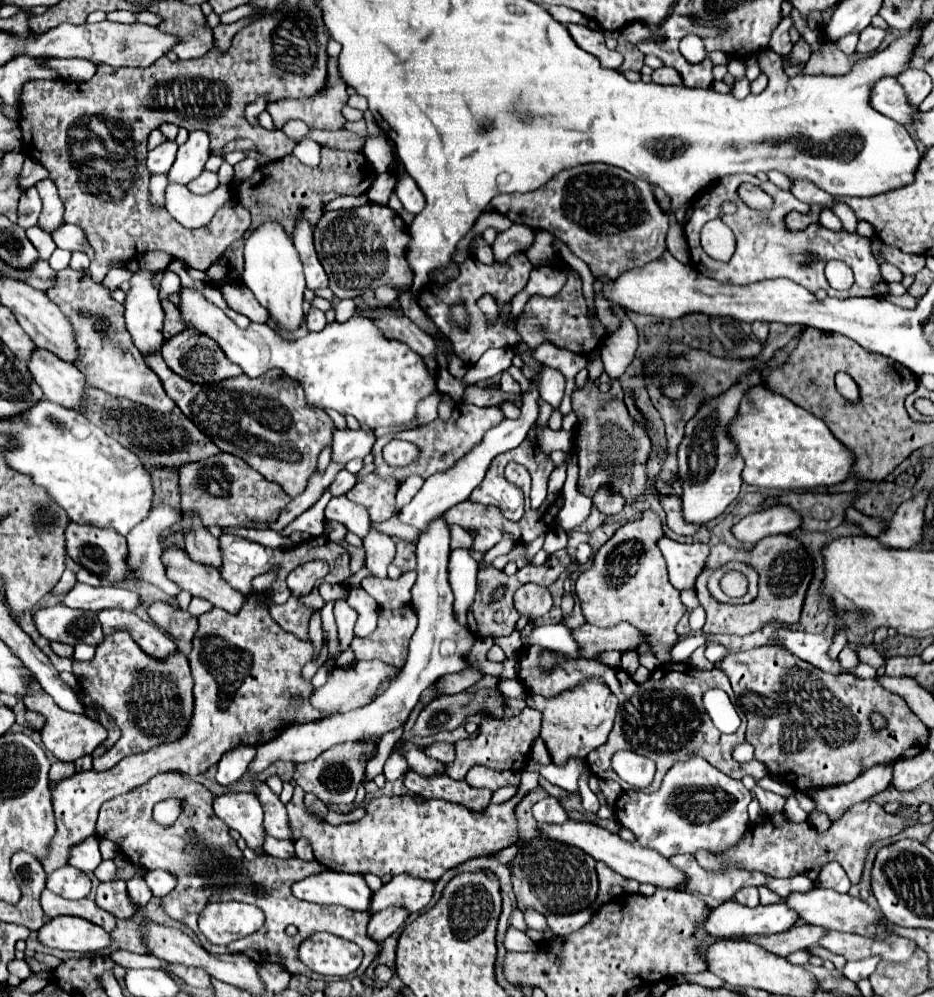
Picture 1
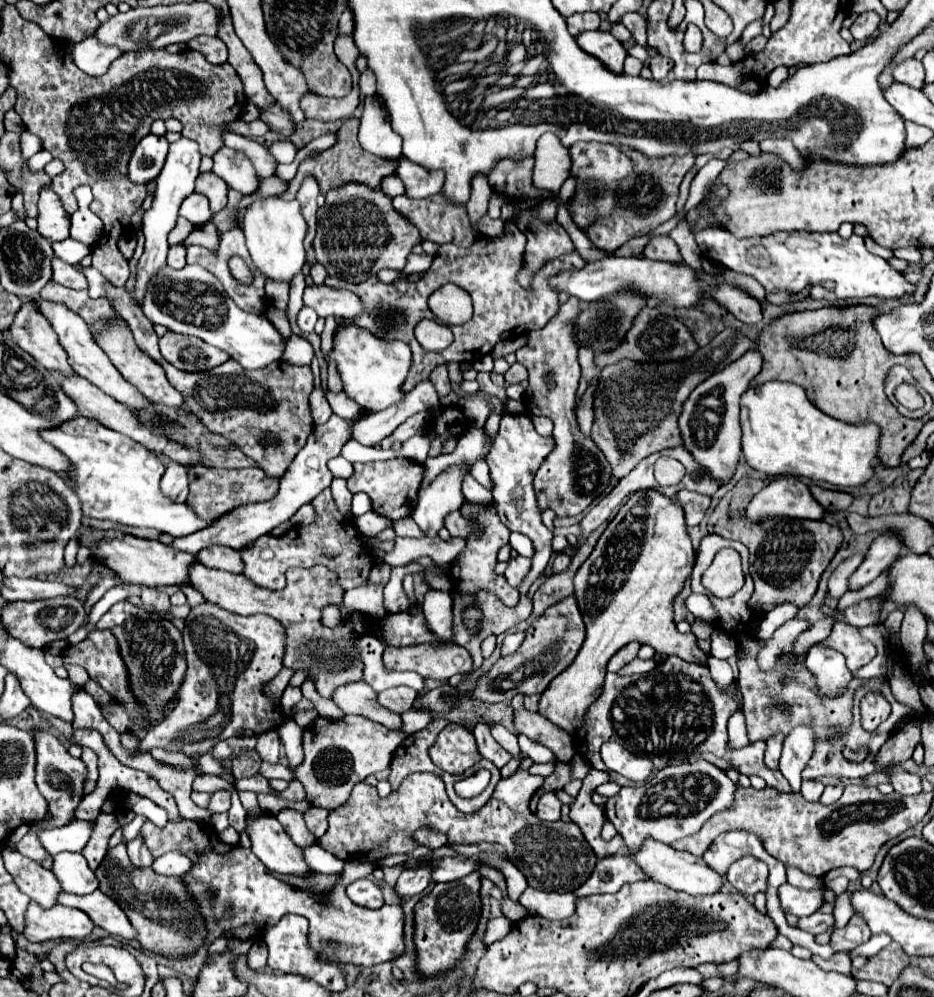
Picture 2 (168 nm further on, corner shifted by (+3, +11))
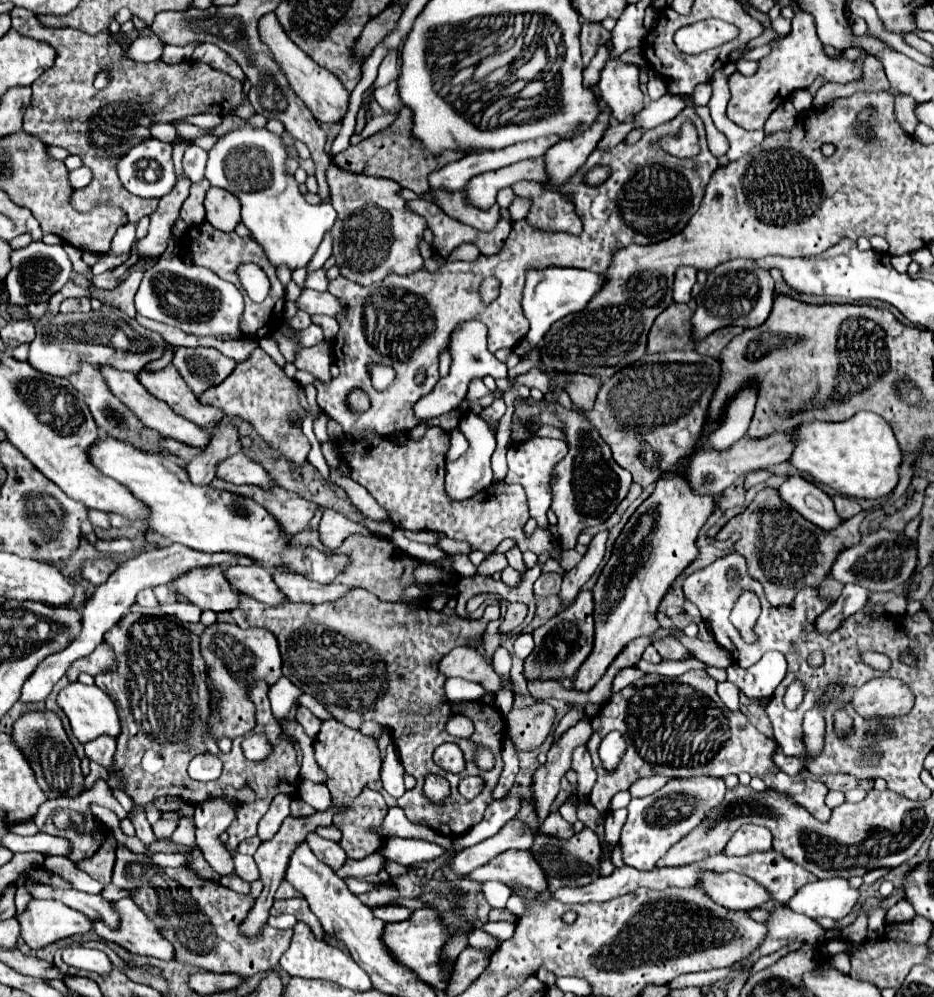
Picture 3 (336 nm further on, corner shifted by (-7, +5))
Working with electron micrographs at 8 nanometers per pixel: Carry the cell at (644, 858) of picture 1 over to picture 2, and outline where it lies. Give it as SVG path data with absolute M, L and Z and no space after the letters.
M645 840L641 852L637 852L637 856L633 856L633 860L637 860L637 864L641 864L641 868L645 868L645 872L649 872L649 876L673 890L681 890L693 896L705 896L705 894L717 894L723 884L727 882L725 876L717 874L715 870L711 870L703 858L693 856L685 850L675 850L667 844L661 844L657 840Z

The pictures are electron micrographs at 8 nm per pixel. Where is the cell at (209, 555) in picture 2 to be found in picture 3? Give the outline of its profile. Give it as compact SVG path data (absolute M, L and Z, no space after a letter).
M229 566L223 570L225 578L231 582L231 586L235 586L235 590L265 602L265 604L279 604L285 602L285 594L279 592L279 588L275 586L271 572L263 570L263 566Z

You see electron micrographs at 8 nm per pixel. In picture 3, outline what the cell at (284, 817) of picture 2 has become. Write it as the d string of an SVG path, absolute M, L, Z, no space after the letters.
M311 832L305 842L311 846L313 854L315 854L323 864L327 864L327 866L333 868L333 870L339 870L339 868L345 864L345 860L347 860L347 854L343 852L343 848L341 848L337 842L325 840L325 838L321 838L321 836L315 834L315 832Z

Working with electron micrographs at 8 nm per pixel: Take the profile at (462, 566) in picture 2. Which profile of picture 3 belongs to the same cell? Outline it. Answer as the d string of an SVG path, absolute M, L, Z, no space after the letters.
M495 552L495 554L487 556L487 558L477 566L477 574L481 574L481 576L491 576L493 572L503 570L505 566L507 566L507 558L505 558L505 554Z

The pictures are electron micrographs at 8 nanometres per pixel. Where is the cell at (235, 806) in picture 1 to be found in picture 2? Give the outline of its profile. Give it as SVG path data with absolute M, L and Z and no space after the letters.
M275 816L247 818L247 834L251 836L251 850L273 874L293 874L307 878L311 868L303 858L303 850L293 844L285 828Z

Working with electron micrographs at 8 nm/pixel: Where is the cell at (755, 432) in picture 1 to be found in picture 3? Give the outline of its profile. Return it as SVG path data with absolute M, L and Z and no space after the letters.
M859 412L843 422L807 422L785 434L795 444L789 464L843 496L883 498L899 482L901 450L891 426L875 412Z

